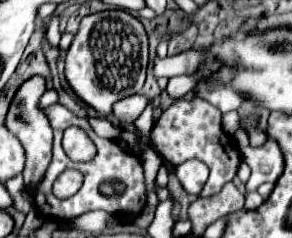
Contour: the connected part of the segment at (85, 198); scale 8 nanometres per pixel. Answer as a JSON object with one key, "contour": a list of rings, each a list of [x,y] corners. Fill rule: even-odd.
{"contour":[[[52,105],[52,107],[46,107],[44,109],[46,115],[50,117],[50,123],[54,127],[54,155],[52,155],[52,163],[38,187],[38,193],[34,197],[34,205],[38,205],[40,213],[44,217],[54,217],[54,219],[70,219],[70,217],[78,217],[82,213],[88,213],[88,211],[96,211],[96,209],[102,209],[102,211],[108,211],[108,213],[120,213],[120,215],[140,215],[142,209],[146,207],[146,201],[148,201],[148,191],[146,191],[146,179],[144,179],[144,167],[142,167],[142,161],[136,153],[130,153],[126,149],[122,149],[118,145],[116,139],[102,139],[98,137],[86,119],[80,119],[76,117],[72,111],[68,111],[66,107],[62,105]],[[70,125],[76,125],[80,129],[86,131],[86,135],[94,141],[94,145],[98,147],[98,155],[90,161],[90,163],[72,163],[64,149],[62,149],[62,133],[70,127]],[[64,169],[78,169],[82,175],[84,175],[84,183],[80,187],[80,191],[68,199],[56,199],[54,193],[52,193],[52,181],[54,177],[58,177]]]}

